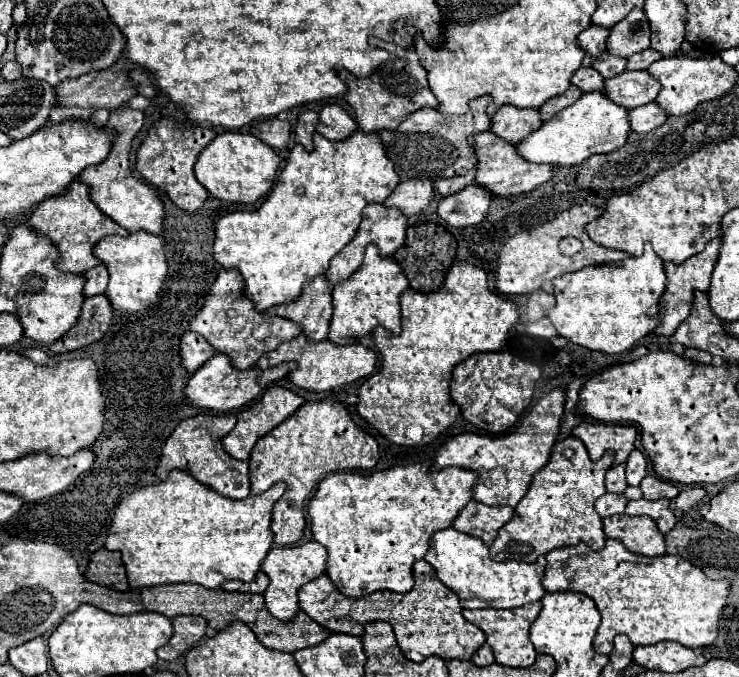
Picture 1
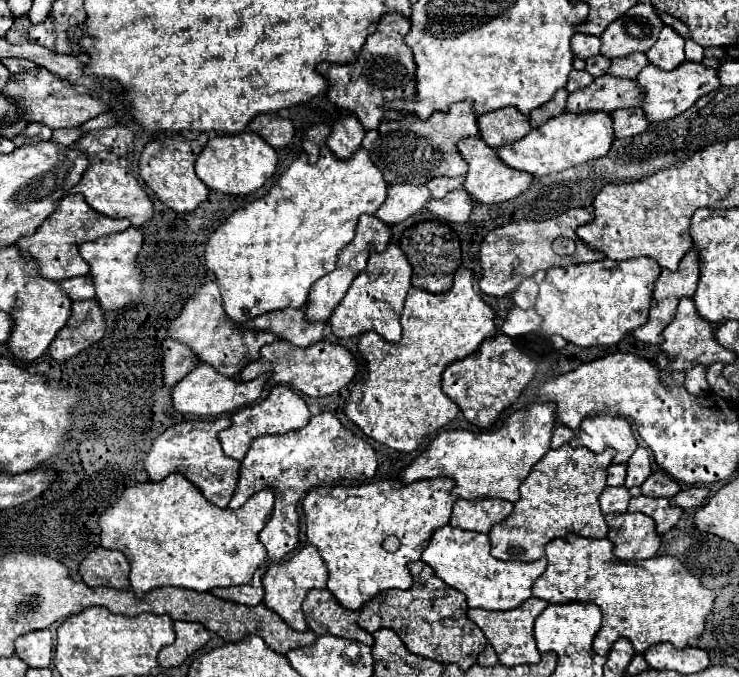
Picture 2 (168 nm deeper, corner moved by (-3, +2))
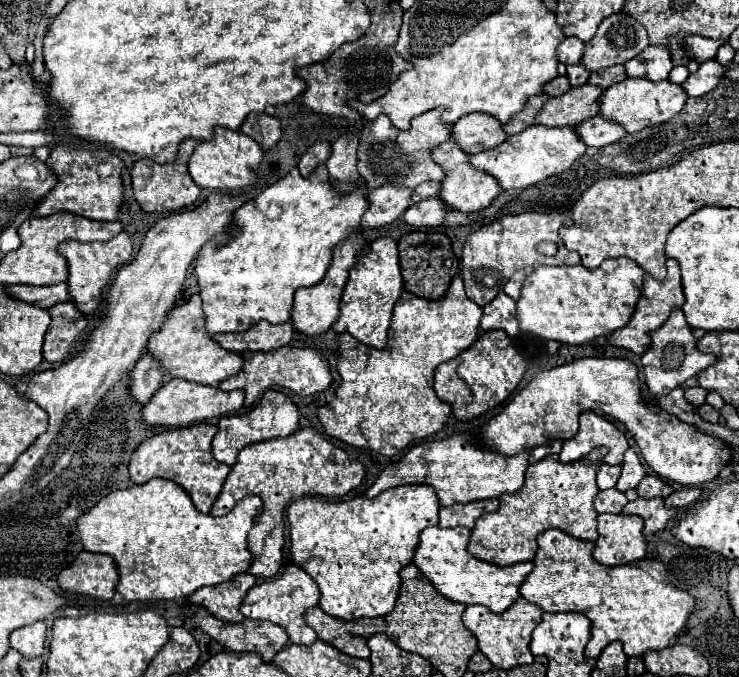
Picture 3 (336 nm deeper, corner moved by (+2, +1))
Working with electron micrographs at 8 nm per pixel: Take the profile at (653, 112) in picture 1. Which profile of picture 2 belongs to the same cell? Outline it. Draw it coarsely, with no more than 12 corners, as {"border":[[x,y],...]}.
{"border":[[640,108],[610,114],[614,136],[628,138],[642,134],[648,120]]}

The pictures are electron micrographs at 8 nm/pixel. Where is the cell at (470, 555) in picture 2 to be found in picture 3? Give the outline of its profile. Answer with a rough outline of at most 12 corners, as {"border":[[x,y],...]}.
{"border":[[423,529],[413,563],[447,599],[501,613],[531,561],[491,565],[471,529]]}

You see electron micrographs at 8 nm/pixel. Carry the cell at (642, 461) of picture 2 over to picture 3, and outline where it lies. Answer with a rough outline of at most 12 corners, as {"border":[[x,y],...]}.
{"border":[[633,449],[625,453],[619,491],[635,489],[647,475]]}

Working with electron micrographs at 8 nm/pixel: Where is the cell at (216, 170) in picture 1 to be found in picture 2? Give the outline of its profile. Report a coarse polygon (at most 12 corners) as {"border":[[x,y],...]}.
{"border":[[250,130],[216,136],[196,174],[224,194],[252,194],[276,152]]}

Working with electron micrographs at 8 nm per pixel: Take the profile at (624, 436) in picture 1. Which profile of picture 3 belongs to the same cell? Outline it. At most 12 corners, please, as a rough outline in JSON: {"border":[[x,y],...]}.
{"border":[[585,411],[563,443],[563,463],[609,447],[607,465],[623,463],[625,435],[603,415]]}

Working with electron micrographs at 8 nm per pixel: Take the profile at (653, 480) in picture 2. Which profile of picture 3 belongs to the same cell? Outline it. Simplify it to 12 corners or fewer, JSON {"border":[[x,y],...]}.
{"border":[[647,475],[637,485],[639,497],[669,497],[673,487],[657,475]]}

